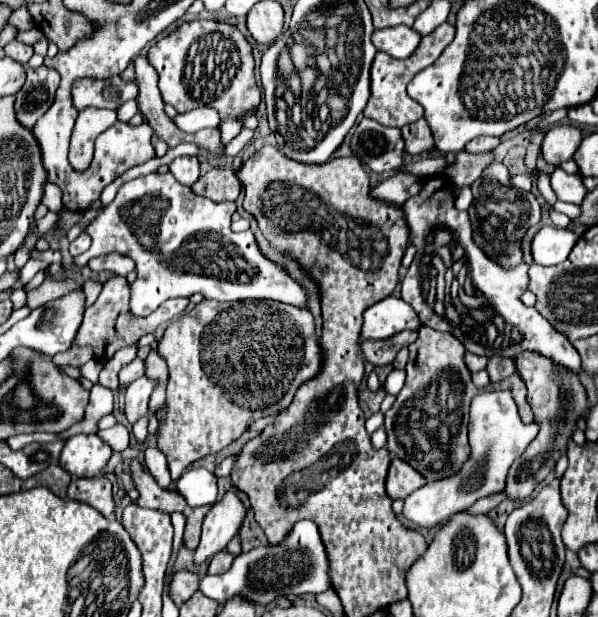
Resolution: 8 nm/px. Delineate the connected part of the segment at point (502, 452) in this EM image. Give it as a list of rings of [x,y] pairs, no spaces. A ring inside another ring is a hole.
[[[493,391],[477,395],[471,403],[471,419],[469,419],[471,459],[463,465],[463,469],[457,475],[427,483],[415,493],[411,493],[405,499],[405,519],[409,519],[417,527],[443,525],[451,515],[465,511],[477,499],[501,493],[505,487],[509,467],[517,457],[523,455],[523,451],[537,437],[537,433],[539,433],[537,423],[525,425],[521,421],[511,393]]]

